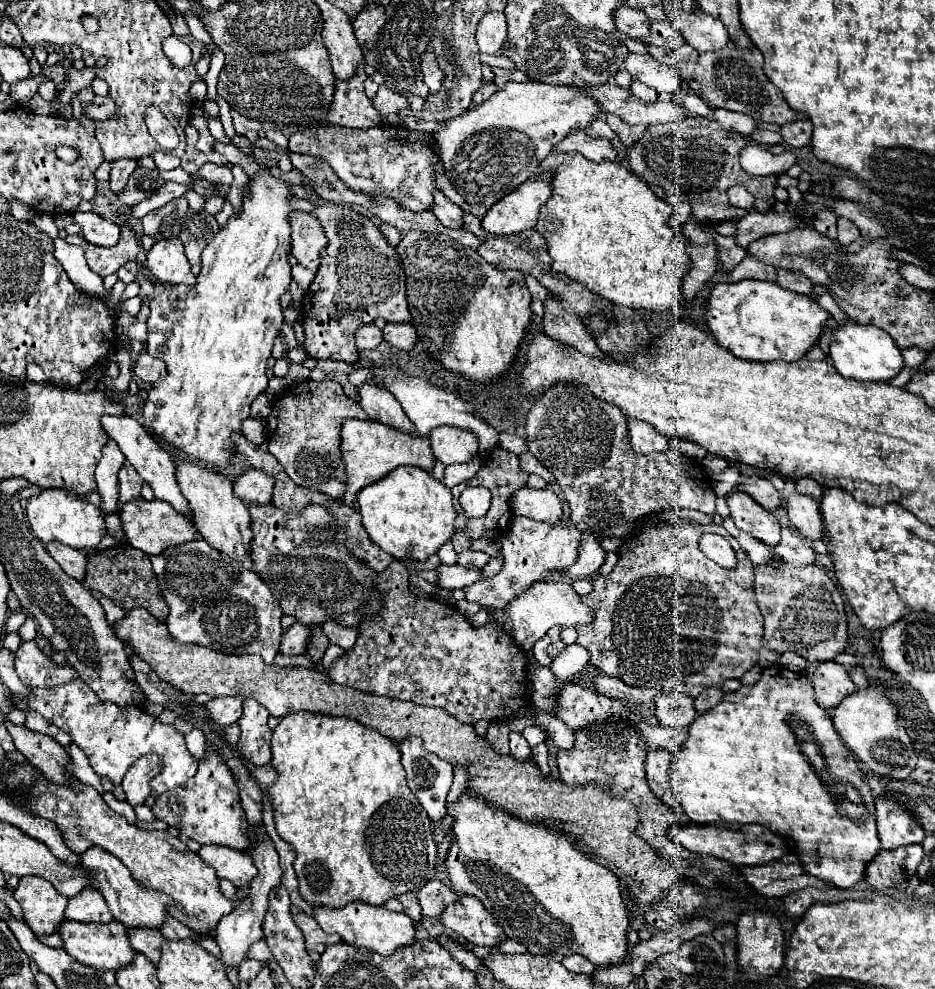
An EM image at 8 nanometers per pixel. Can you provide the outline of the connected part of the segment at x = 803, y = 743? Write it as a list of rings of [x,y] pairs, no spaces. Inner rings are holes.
[[[776,665],[776,675],[772,671],[764,669],[762,679],[758,683],[742,685],[738,691],[726,693],[724,699],[714,709],[698,715],[692,721],[692,725],[688,729],[688,737],[686,737],[682,749],[678,751],[678,755],[674,757],[674,769],[670,769],[670,789],[672,789],[672,795],[682,803],[684,813],[696,823],[714,823],[714,813],[716,813],[726,823],[736,823],[736,825],[758,823],[758,825],[768,827],[774,833],[790,837],[794,853],[804,857],[802,867],[810,875],[816,875],[822,881],[836,885],[840,889],[854,887],[860,879],[864,879],[868,861],[874,859],[876,853],[880,851],[880,839],[876,833],[876,817],[874,817],[874,797],[872,797],[872,789],[866,783],[866,773],[862,771],[862,767],[856,761],[856,757],[852,755],[852,751],[848,751],[848,747],[840,741],[840,737],[832,725],[832,717],[830,717],[828,709],[822,709],[820,705],[816,705],[816,697],[814,697],[814,689],[812,689],[810,681],[804,675],[794,673],[782,665]]]

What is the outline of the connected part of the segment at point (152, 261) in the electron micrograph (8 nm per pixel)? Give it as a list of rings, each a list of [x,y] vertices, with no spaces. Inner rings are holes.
[[[178,237],[158,239],[148,251],[146,265],[158,281],[186,283],[186,285],[194,285],[196,281],[196,277],[190,273],[190,263]]]

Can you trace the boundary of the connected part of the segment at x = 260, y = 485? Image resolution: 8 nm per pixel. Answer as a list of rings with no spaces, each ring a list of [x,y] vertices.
[[[248,469],[236,479],[234,489],[244,503],[266,505],[272,501],[274,479],[262,469]]]

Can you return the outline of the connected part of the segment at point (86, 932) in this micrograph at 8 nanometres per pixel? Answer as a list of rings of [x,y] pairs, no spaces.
[[[62,921],[58,927],[58,933],[64,941],[64,951],[74,957],[76,961],[96,967],[96,969],[110,969],[116,971],[120,965],[128,965],[134,957],[134,949],[128,943],[126,927],[118,921],[112,923],[80,923],[80,921]]]

